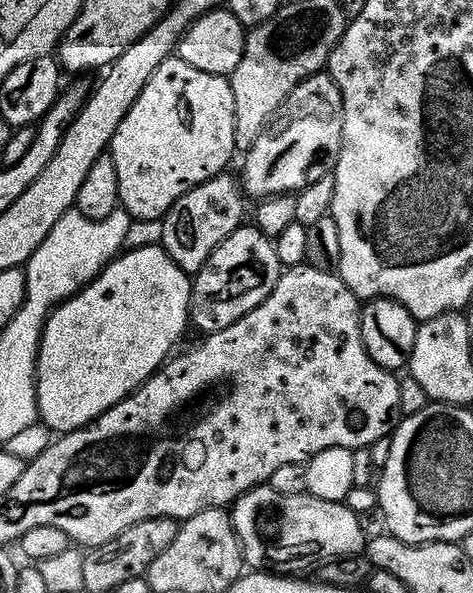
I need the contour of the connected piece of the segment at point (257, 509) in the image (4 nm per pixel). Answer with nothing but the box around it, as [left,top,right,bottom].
[229,485,365,569]

